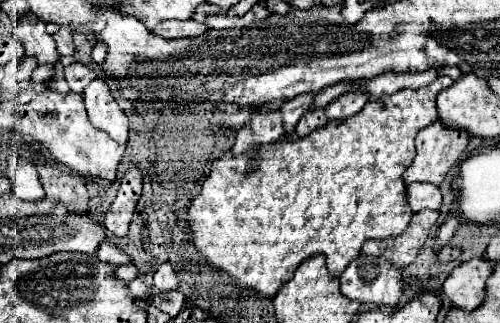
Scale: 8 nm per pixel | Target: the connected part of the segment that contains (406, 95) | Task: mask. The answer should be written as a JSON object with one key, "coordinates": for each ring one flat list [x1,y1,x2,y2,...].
{"coordinates":[[441,75,429,87,401,89,381,99,367,101,361,113,343,121,329,121,305,139,283,145,261,145,261,153,253,161,251,153,255,153,257,147,239,157,225,153,213,163,201,193,187,211,191,243,205,255,209,265,235,277,241,287,269,299,293,277,299,263,311,255,323,253,329,273,339,277,341,271,357,259,365,241,395,237,407,229,413,211,405,201,403,173,413,163,417,133,437,121,437,93,453,83,451,77]]}

